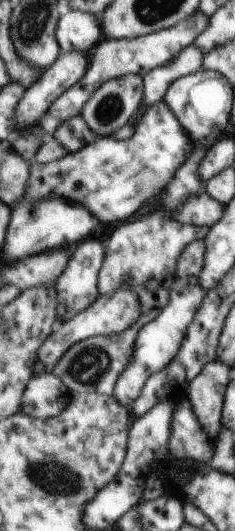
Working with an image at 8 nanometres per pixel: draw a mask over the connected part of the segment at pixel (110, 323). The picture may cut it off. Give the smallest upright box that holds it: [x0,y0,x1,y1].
[37,289,140,368]

